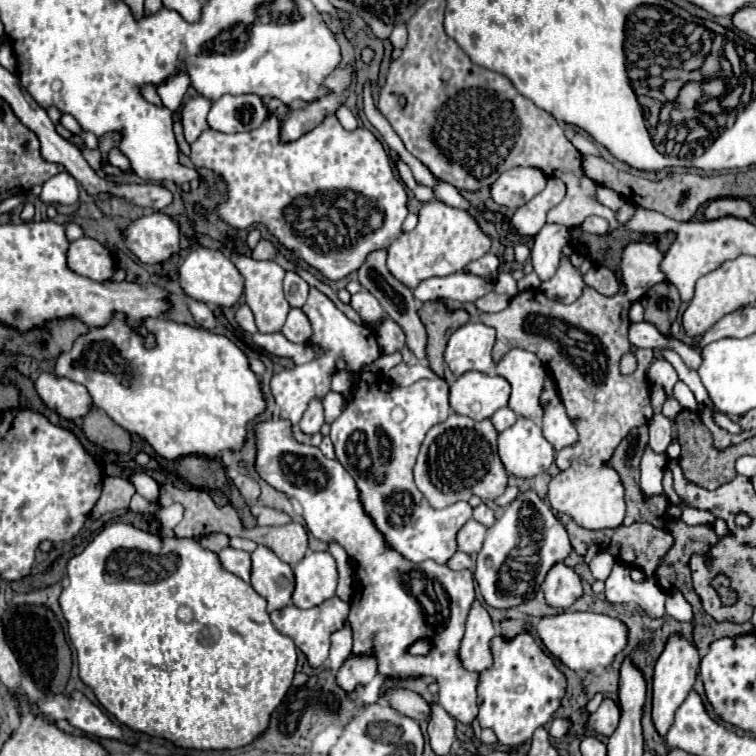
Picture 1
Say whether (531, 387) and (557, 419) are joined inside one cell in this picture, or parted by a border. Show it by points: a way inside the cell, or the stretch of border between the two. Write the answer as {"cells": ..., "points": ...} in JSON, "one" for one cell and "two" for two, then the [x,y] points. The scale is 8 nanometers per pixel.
{"cells":"two","points":[[541,425],[541,421],[544,415],[544,409],[540,404],[540,394],[542,394],[544,378],[548,370]]}

